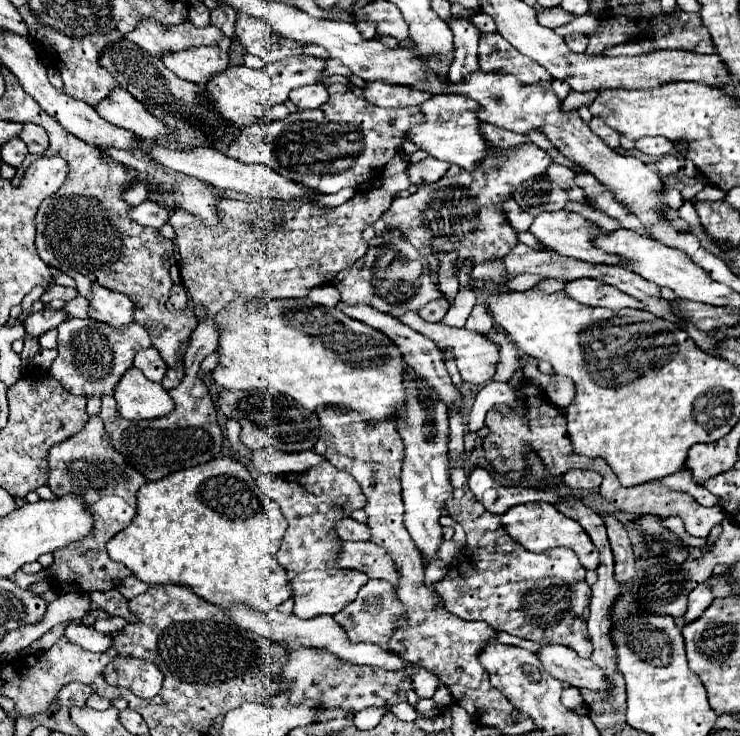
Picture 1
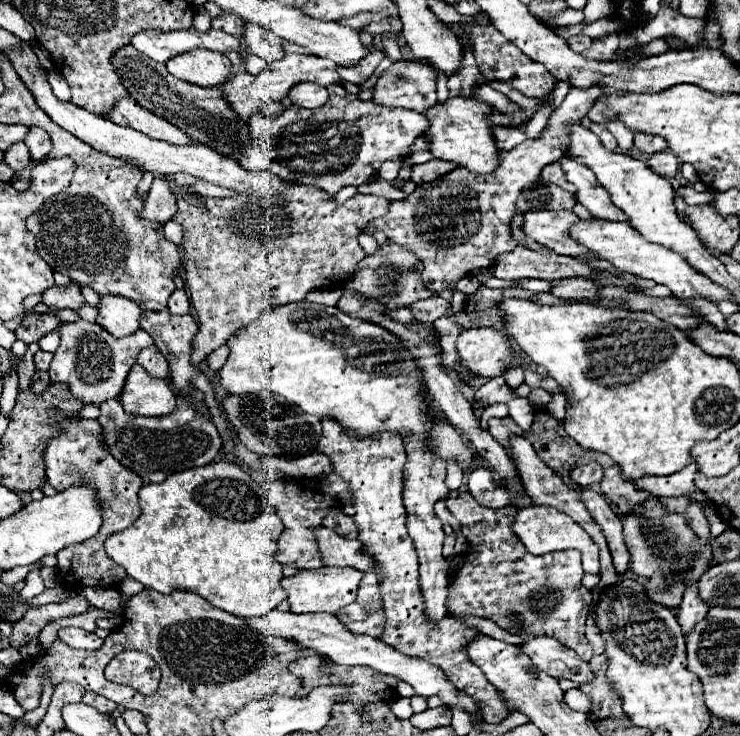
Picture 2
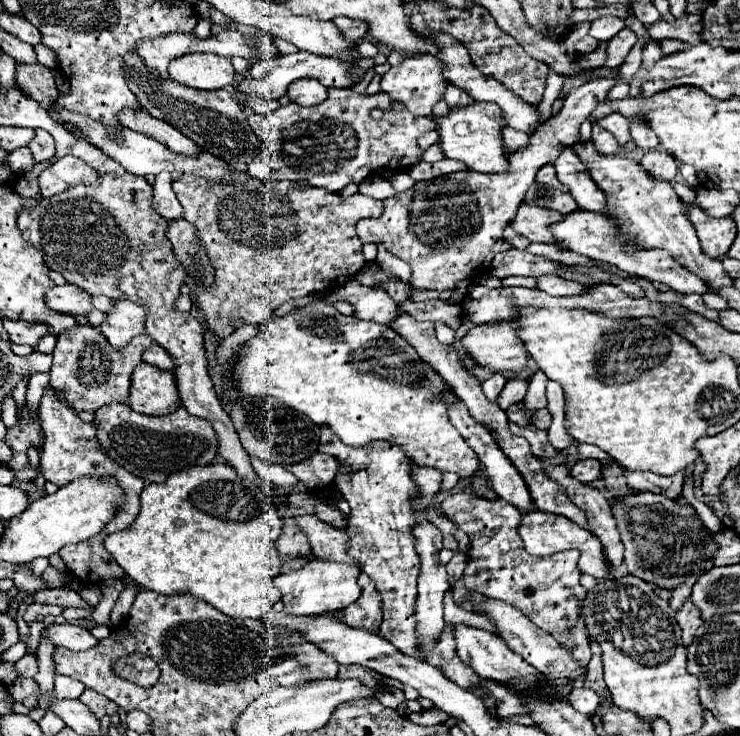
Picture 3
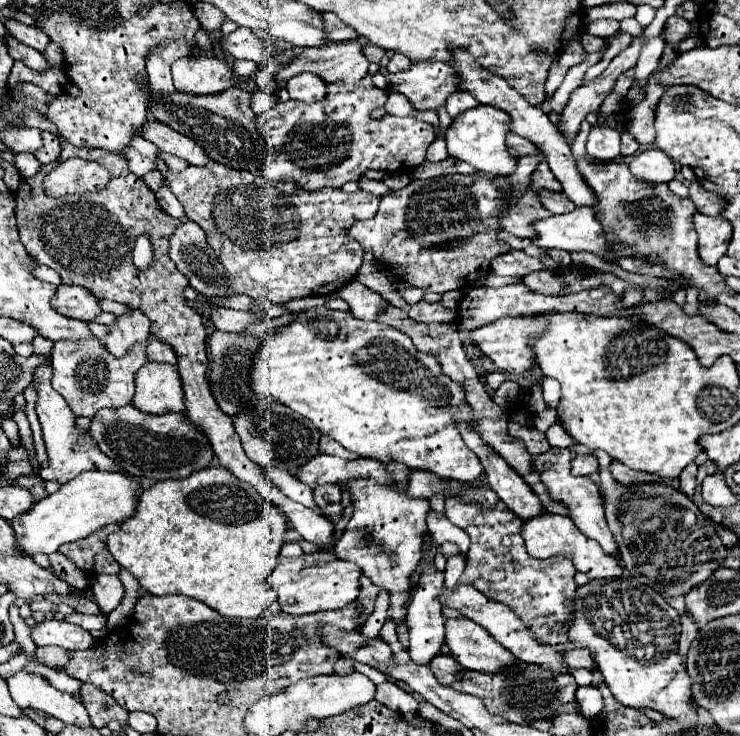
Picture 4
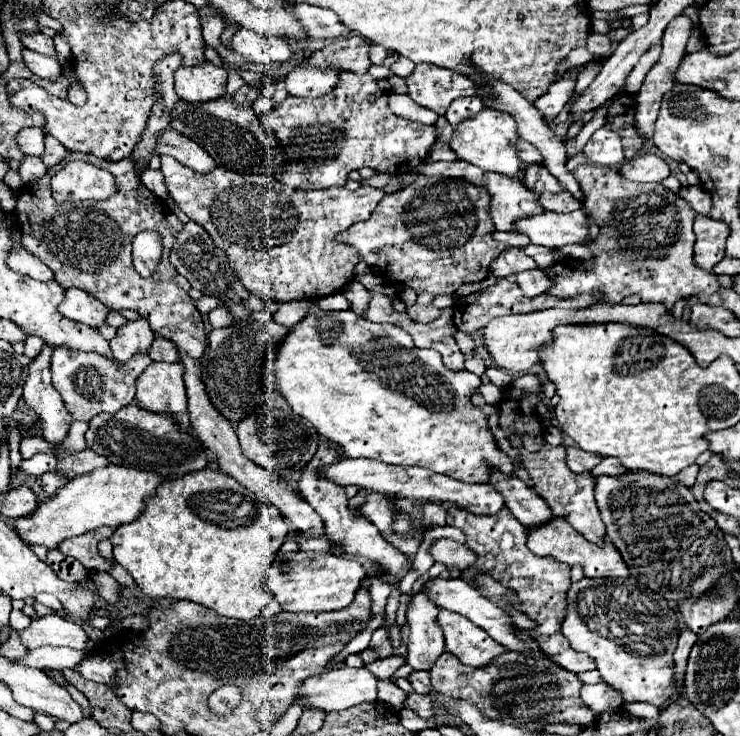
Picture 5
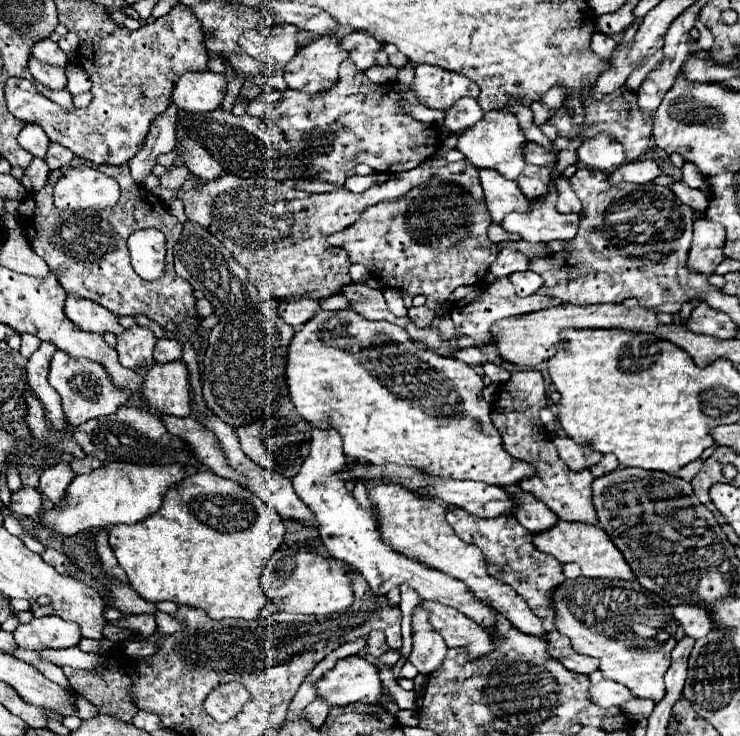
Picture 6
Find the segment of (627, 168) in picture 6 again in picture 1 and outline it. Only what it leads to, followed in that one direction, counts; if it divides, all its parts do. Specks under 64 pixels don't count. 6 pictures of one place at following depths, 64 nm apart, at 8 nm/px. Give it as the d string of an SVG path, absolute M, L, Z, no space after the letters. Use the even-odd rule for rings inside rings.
M666 154L662 156L658 162L654 162L656 170L662 174L662 176L668 176L668 174L676 174L680 168L682 168L682 162L678 156L674 154Z

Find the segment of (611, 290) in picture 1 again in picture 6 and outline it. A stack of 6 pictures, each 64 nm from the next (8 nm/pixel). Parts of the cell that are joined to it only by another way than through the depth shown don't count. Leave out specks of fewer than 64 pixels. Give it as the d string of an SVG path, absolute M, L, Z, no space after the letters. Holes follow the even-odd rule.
M530 270L514 272L508 276L508 280L512 282L516 296L530 296L540 288L540 284L544 284L544 280L540 280L540 276L536 272L530 272Z

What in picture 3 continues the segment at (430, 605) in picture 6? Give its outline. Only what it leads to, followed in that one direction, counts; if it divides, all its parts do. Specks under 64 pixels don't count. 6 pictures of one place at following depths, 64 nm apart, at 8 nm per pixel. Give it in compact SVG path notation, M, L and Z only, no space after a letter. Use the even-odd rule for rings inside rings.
M454 624L452 636L456 640L458 658L466 666L470 666L480 678L504 682L504 684L510 684L518 690L536 690L536 686L538 686L536 682L544 680L544 676L536 668L532 668L528 662L524 662L522 656L516 656L496 634L492 634L488 630L472 628L472 626L466 626L466 624Z

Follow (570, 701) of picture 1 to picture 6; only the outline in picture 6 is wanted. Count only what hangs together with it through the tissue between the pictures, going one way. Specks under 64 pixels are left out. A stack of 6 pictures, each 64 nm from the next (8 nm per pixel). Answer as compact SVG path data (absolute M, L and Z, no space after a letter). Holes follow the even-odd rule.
M602 680L598 684L590 686L590 698L600 704L602 708L610 708L610 706L622 706L628 700L634 700L632 692L617 682L612 680Z

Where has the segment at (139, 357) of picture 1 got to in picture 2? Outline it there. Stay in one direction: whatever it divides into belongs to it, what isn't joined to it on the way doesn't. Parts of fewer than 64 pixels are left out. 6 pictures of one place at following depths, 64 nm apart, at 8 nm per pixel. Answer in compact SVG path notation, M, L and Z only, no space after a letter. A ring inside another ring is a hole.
M148 346L140 352L138 364L144 366L152 376L156 378L168 378L168 360L162 356L162 352L156 346Z

